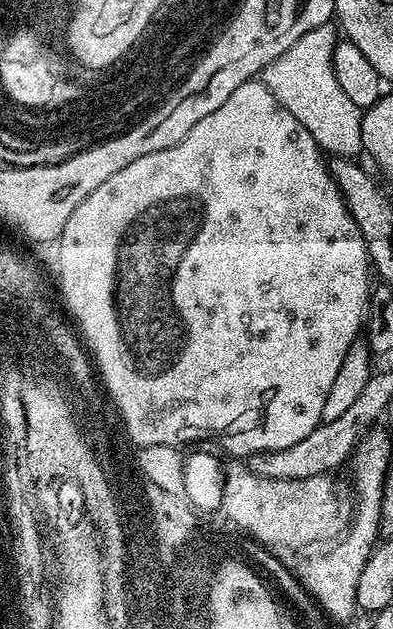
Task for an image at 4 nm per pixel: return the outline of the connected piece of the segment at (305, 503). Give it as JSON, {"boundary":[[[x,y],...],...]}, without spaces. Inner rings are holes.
{"boundary":[[[246,464],[231,465],[228,469],[226,466],[222,470],[220,510],[229,515],[239,513],[241,521],[251,521],[253,527],[249,525],[242,532],[255,529],[261,535],[260,545],[276,550],[307,549],[322,541],[334,543],[347,532],[353,516],[353,497],[346,488],[335,485],[334,476],[322,473],[309,479],[273,479],[257,475],[253,479],[254,473]],[[251,479],[255,481],[253,485]],[[251,491],[255,493],[253,499]]]}

